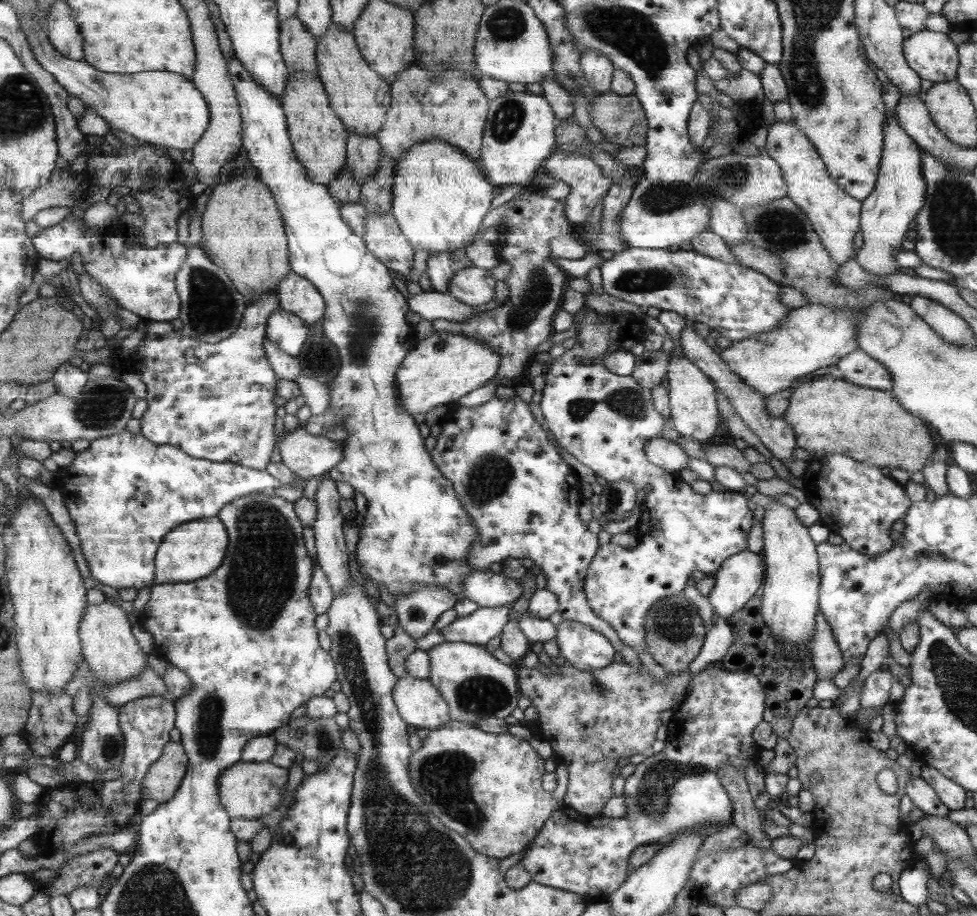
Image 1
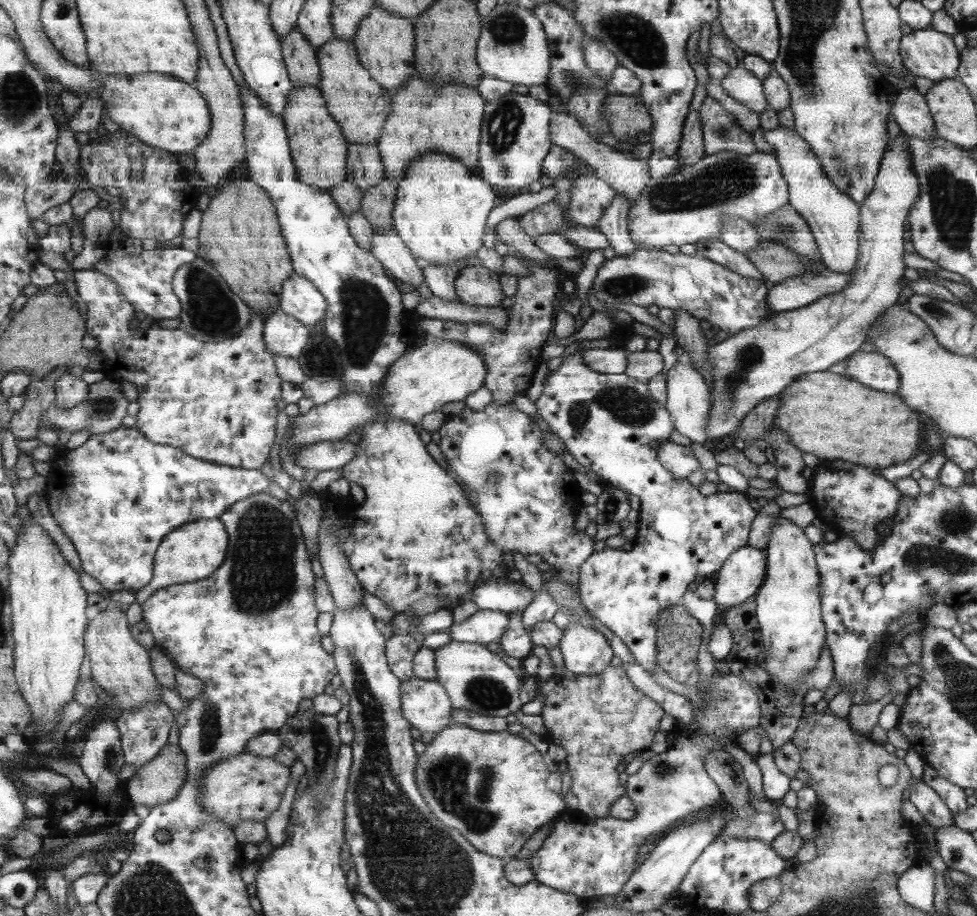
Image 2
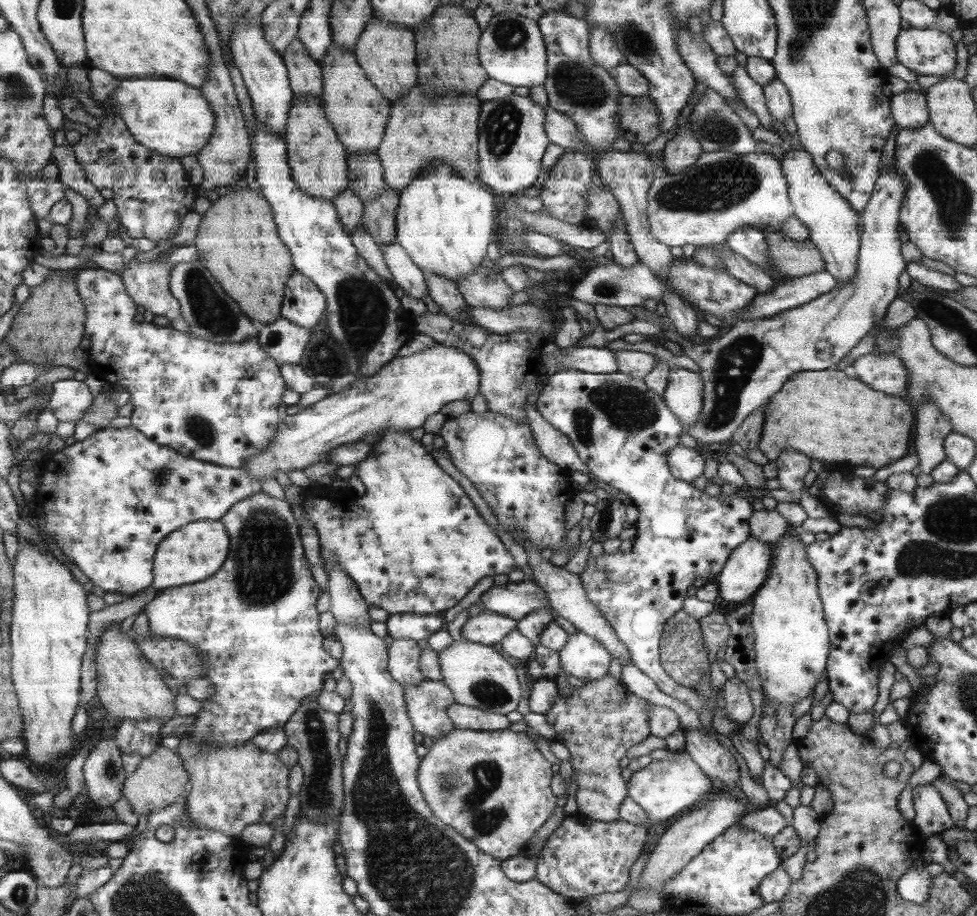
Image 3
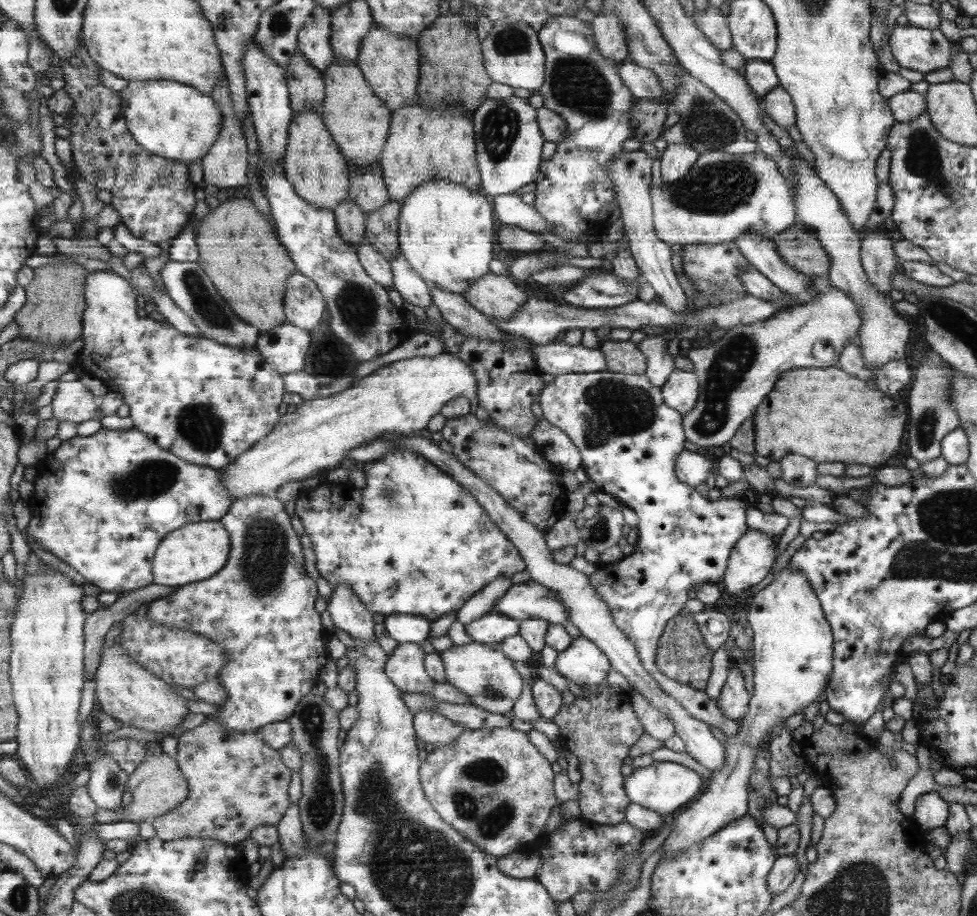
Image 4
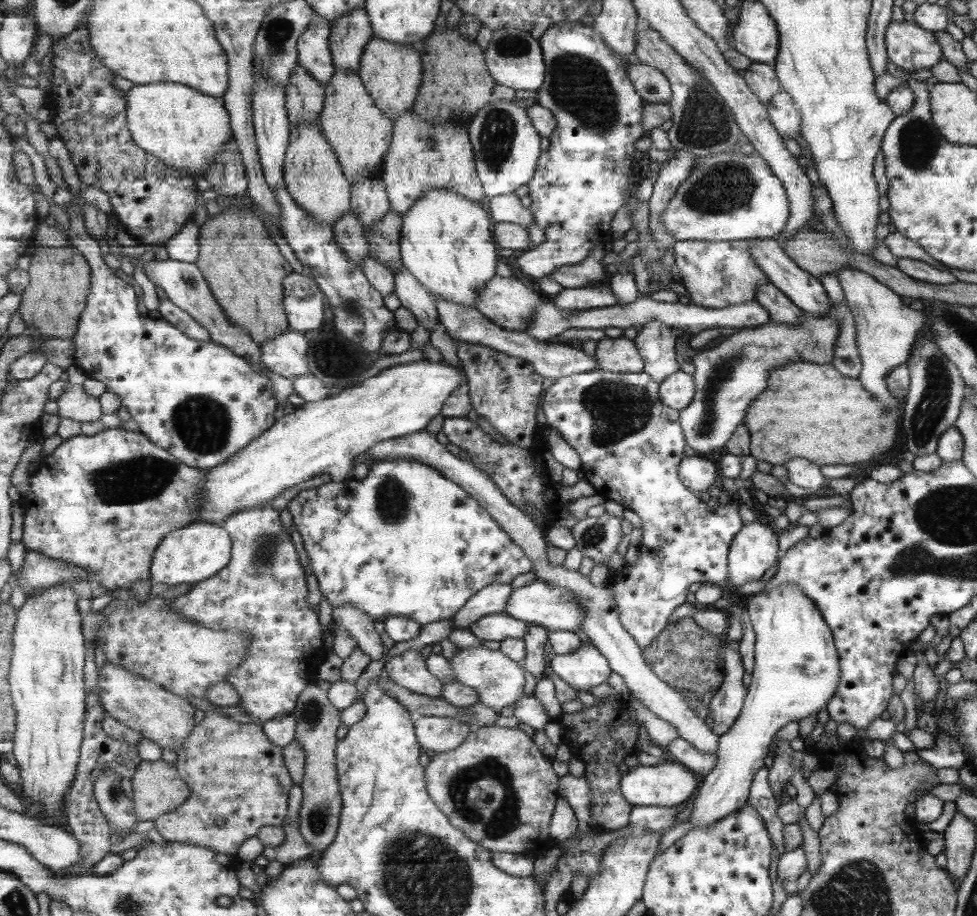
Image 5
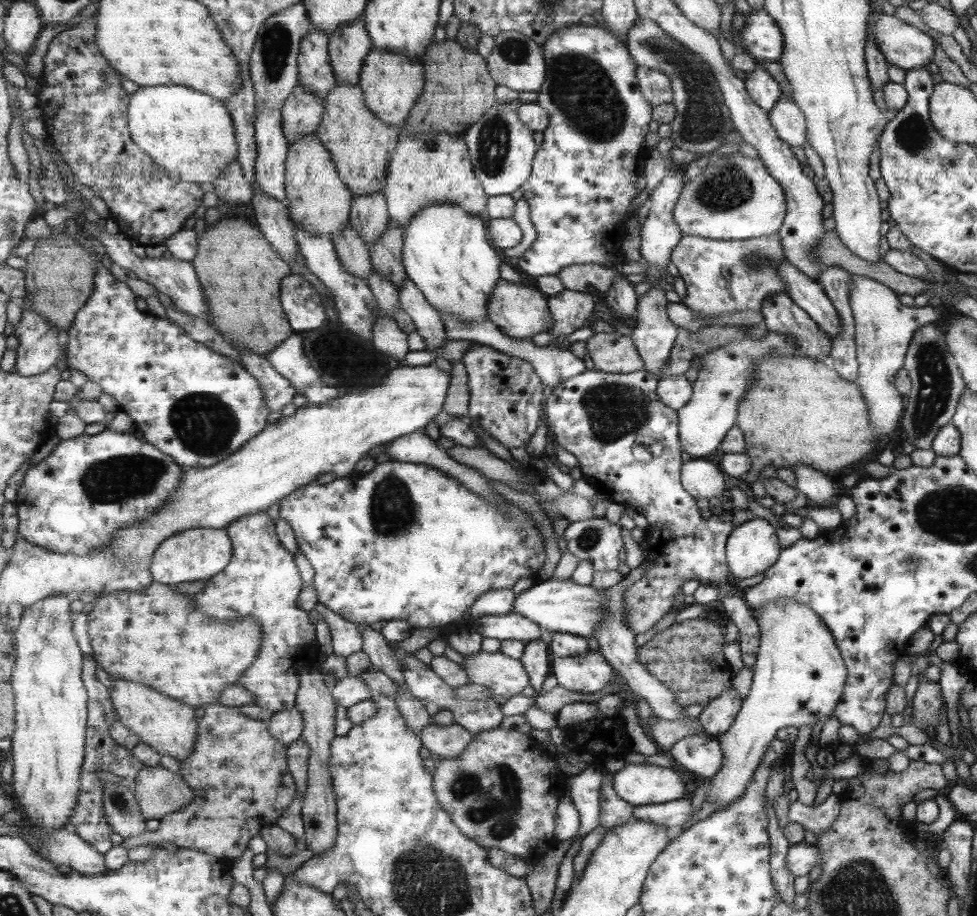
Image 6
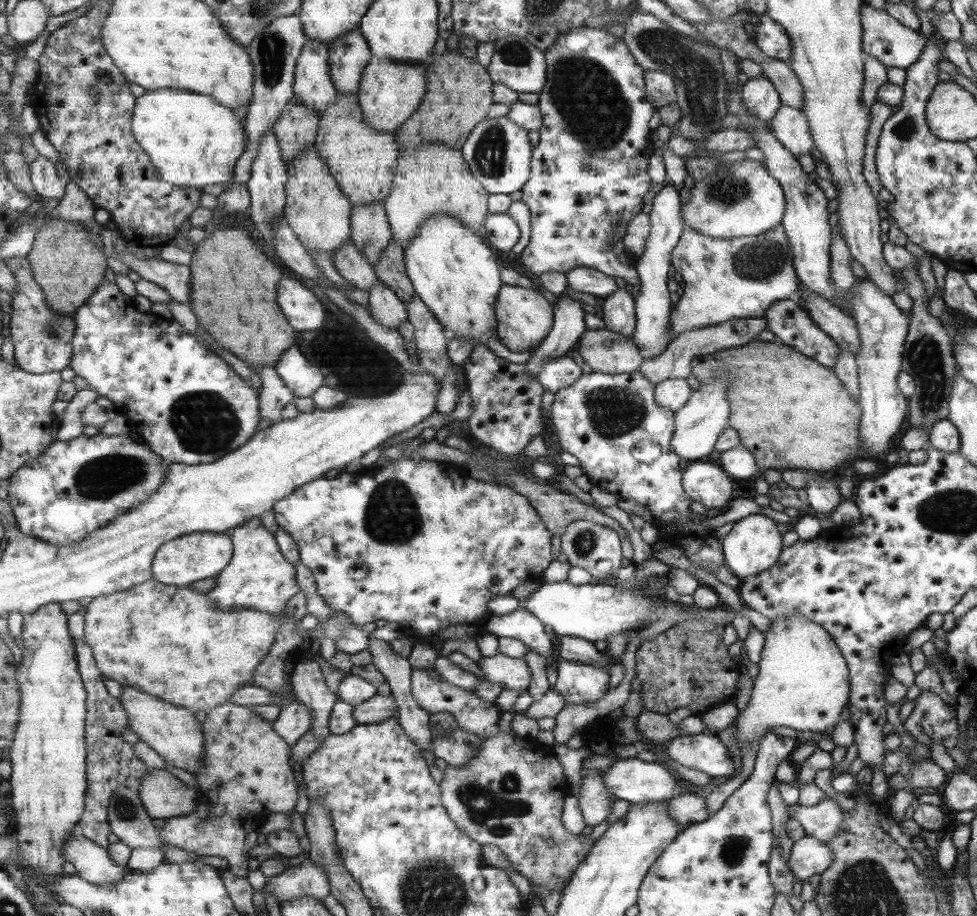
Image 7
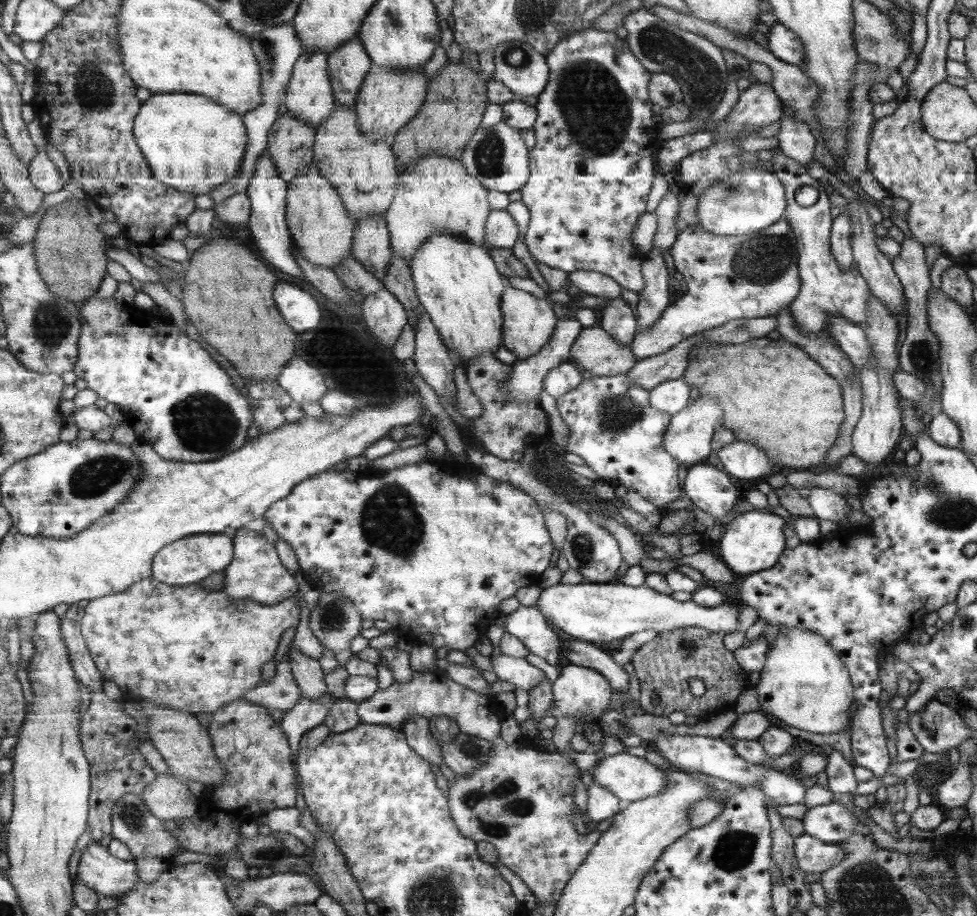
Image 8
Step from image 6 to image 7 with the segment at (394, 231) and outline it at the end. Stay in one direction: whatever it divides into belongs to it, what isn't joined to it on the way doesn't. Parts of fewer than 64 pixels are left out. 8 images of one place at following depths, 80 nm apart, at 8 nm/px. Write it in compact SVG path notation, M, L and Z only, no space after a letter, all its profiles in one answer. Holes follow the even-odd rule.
M392 239L387 250L377 261L375 270L378 278L392 288L407 304L411 303L411 299L415 297L416 290L413 281L409 278L405 252L406 250Z

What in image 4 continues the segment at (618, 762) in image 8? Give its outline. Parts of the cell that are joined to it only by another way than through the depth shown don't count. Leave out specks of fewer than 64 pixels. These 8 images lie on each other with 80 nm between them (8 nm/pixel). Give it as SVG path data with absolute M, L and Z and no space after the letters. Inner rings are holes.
M655 762L645 768L634 769L625 778L625 788L628 792L628 803L641 805L650 811L665 816L677 810L683 804L692 803L701 792L702 778L695 771L673 762Z

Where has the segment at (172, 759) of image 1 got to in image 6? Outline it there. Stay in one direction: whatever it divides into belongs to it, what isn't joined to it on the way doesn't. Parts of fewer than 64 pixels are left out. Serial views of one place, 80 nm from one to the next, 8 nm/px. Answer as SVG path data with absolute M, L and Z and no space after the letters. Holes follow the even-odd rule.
M147 767L139 773L133 787L144 817L162 820L195 801L195 794L183 776L167 768Z

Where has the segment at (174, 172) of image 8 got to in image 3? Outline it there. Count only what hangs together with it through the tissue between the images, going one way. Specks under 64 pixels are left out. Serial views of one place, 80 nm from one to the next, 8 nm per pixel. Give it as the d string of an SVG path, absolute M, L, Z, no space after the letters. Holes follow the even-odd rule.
M151 77L125 78L112 105L135 138L165 157L197 156L212 141L217 117L203 91L179 80Z

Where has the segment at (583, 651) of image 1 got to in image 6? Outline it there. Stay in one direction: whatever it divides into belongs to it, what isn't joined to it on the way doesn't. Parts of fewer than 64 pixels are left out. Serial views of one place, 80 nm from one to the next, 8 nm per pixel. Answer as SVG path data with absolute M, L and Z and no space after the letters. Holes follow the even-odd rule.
M590 650L583 656L554 657L551 674L561 688L580 693L599 692L614 676L604 655L597 650Z

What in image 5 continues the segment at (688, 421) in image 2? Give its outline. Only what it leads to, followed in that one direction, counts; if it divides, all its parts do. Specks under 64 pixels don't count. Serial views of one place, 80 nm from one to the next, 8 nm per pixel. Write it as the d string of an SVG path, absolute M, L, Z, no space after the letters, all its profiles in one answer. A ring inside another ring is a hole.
M678 370L659 384L660 401L665 406L680 411L695 396L695 389L696 384L693 376L683 374Z

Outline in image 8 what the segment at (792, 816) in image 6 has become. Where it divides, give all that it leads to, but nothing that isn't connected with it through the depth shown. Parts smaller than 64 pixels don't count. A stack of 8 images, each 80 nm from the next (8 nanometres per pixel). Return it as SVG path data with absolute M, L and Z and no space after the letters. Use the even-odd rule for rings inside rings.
M837 802L807 808L801 820L804 832L825 844L837 844L851 836L862 820Z

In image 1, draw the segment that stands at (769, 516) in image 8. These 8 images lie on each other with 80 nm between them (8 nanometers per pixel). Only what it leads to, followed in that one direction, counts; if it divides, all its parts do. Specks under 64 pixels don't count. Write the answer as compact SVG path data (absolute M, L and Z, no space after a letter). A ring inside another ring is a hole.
M742 550L723 562L716 570L714 585L708 596L716 617L727 618L743 608L764 582L763 560L759 553Z

